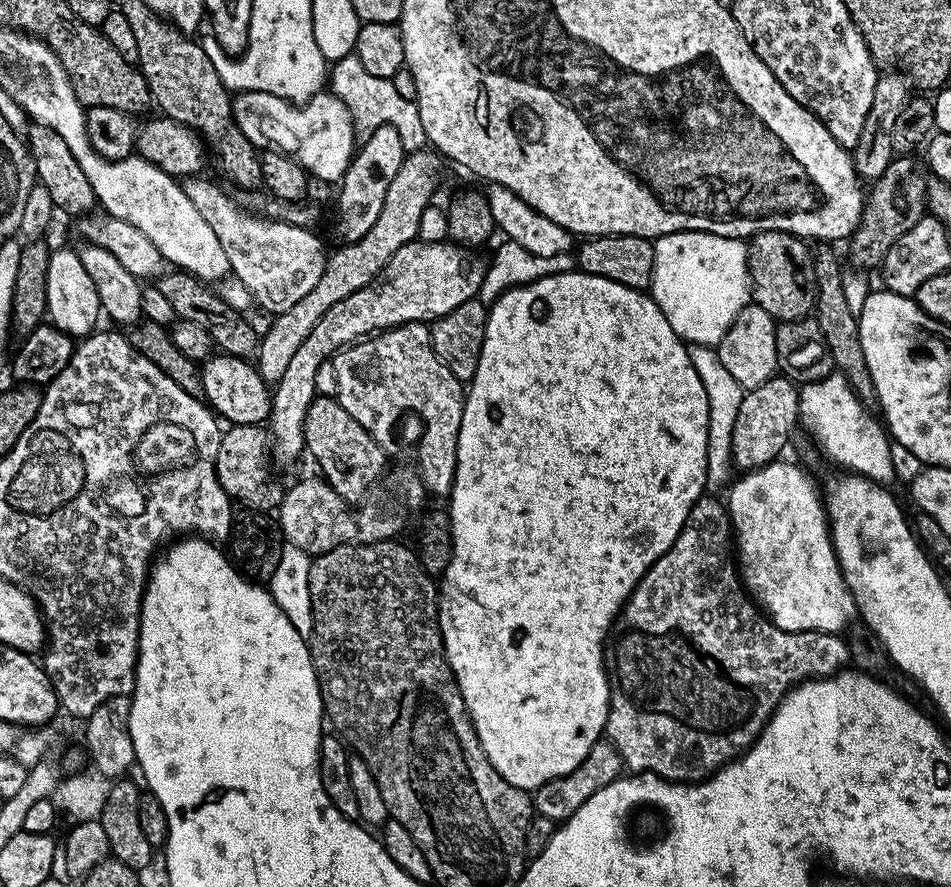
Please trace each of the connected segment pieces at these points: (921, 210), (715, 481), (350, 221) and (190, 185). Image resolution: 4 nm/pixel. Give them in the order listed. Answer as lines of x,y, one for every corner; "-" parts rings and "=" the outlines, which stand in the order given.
897,155
890,162
890,166
886,166
883,174
867,189
864,212
860,216
860,224
852,232
846,244
849,254
852,255
853,262
860,268
874,267
875,269
877,266
882,265
884,256
890,250
890,246
894,246
895,240
900,238
902,234
906,234
926,214
925,203
927,200
928,181
925,174
920,173
919,166
912,160
914,159
911,155
=
693,344
689,347
688,353
694,370
698,370
698,378
702,378
702,386
706,389
706,398
710,406
708,445
706,446
706,488
709,493
716,494
719,493
719,488
727,489
733,479
732,439
734,438
734,421
738,419
742,389
740,383
730,374
730,370
722,366
720,353
715,347
707,344
=
390,125
378,126
370,138
359,145
352,161
348,163
348,169
344,171
343,178
338,181
338,191
334,196
336,217
332,220
332,232
340,239
338,241
341,245
354,244
373,229
385,203
390,182
398,174
405,155
399,130
=
207,175
185,176
182,187
194,210
202,214
203,220
214,230
226,258
231,275
240,280
253,301
259,303
269,314
290,310
310,290
314,290
322,277
329,253
311,228
299,228
281,220
250,216
243,212
218,185
207,180

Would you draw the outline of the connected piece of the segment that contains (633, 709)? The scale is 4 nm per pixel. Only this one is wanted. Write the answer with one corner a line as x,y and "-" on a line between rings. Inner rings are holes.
705,494
694,502
678,538
674,538
666,554
657,558
650,566
648,573
636,583
636,589
621,608
616,623
612,625
611,635
606,641
604,667
608,674
608,717
604,736
608,743
613,744
618,750
621,765
632,774
652,772
662,780
673,782
707,780
716,769
723,768
728,761
747,752
748,747
756,741
760,731
776,711
776,705
780,703
784,693
793,687
792,656
808,656
811,652
821,652
824,656
842,656
842,658
848,656
848,645
839,635
783,632
753,603
749,593
742,587
742,581
738,575
738,564
733,559
734,533
728,518
728,509
721,501
719,504
716,499
715,495

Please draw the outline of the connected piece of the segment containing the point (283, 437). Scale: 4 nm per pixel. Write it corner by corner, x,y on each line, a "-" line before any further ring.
417,238
395,250
376,277
349,297
335,302
320,318
306,340
295,351
290,364
275,383
268,419
270,452
280,466
288,466
305,451
304,422
310,402
316,399
318,366
336,355
341,348
355,344
381,330
397,328
399,324
431,322
450,314
462,302
479,297
484,281
485,261
467,260
459,243
424,243

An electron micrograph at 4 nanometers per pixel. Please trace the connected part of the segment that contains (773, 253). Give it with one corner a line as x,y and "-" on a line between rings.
760,232
747,241
747,246
748,278
755,304
777,322
811,317
816,307
816,275
809,245
788,232

